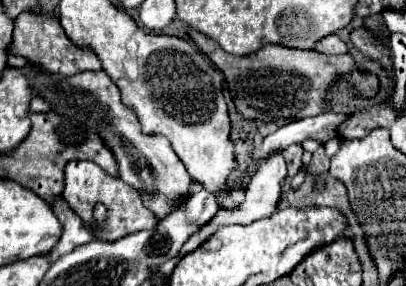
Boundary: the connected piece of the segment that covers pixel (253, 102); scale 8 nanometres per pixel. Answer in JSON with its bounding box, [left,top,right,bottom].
[188,30,378,126]

